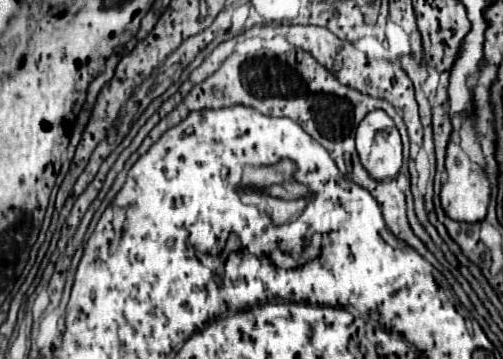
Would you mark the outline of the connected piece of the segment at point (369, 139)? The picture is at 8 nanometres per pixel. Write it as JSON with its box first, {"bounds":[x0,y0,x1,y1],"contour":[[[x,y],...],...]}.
{"bounds":[355,111,401,179],"contour":[[[371,111],[355,130],[357,153],[373,179],[395,177],[401,169],[401,135],[385,111]]]}

